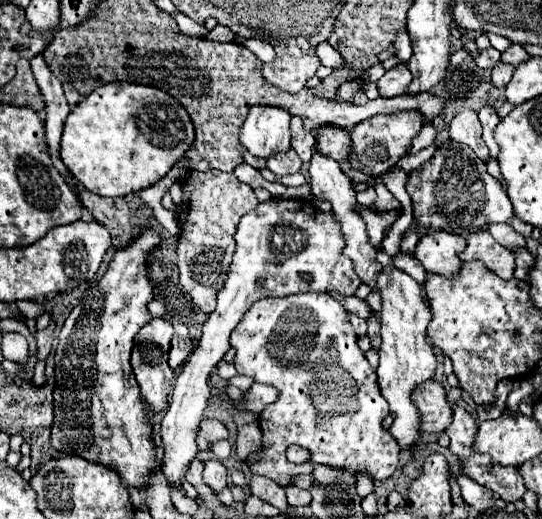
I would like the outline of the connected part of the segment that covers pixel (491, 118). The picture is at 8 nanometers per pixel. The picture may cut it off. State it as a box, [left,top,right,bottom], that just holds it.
[479,105,501,159]

